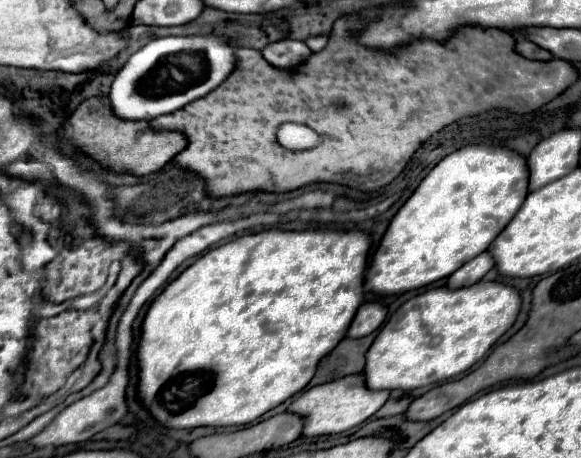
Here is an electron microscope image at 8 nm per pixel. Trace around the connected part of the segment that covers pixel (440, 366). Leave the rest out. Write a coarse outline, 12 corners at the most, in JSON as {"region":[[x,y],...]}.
{"region":[[502,283],[428,289],[366,351],[366,389],[416,389],[516,321]]}

